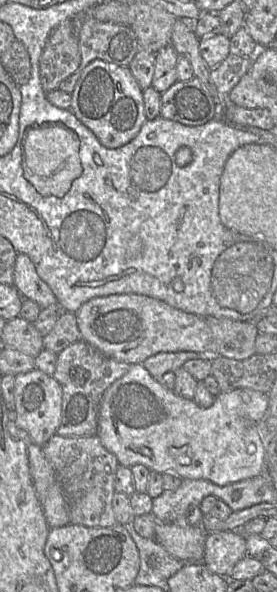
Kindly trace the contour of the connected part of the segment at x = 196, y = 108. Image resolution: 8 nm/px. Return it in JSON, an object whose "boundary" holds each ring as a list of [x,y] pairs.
{"boundary":[[[197,78],[178,80],[161,94],[160,116],[199,126],[217,117],[217,104]]]}

